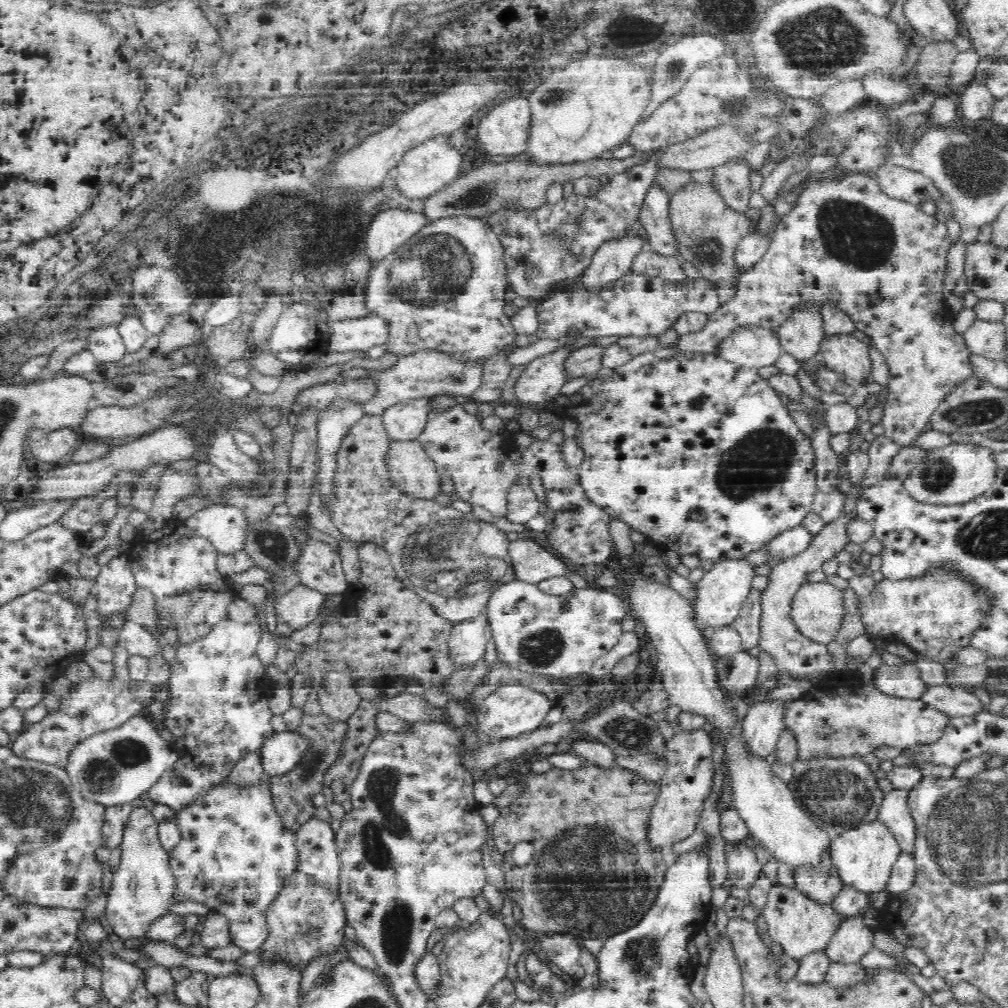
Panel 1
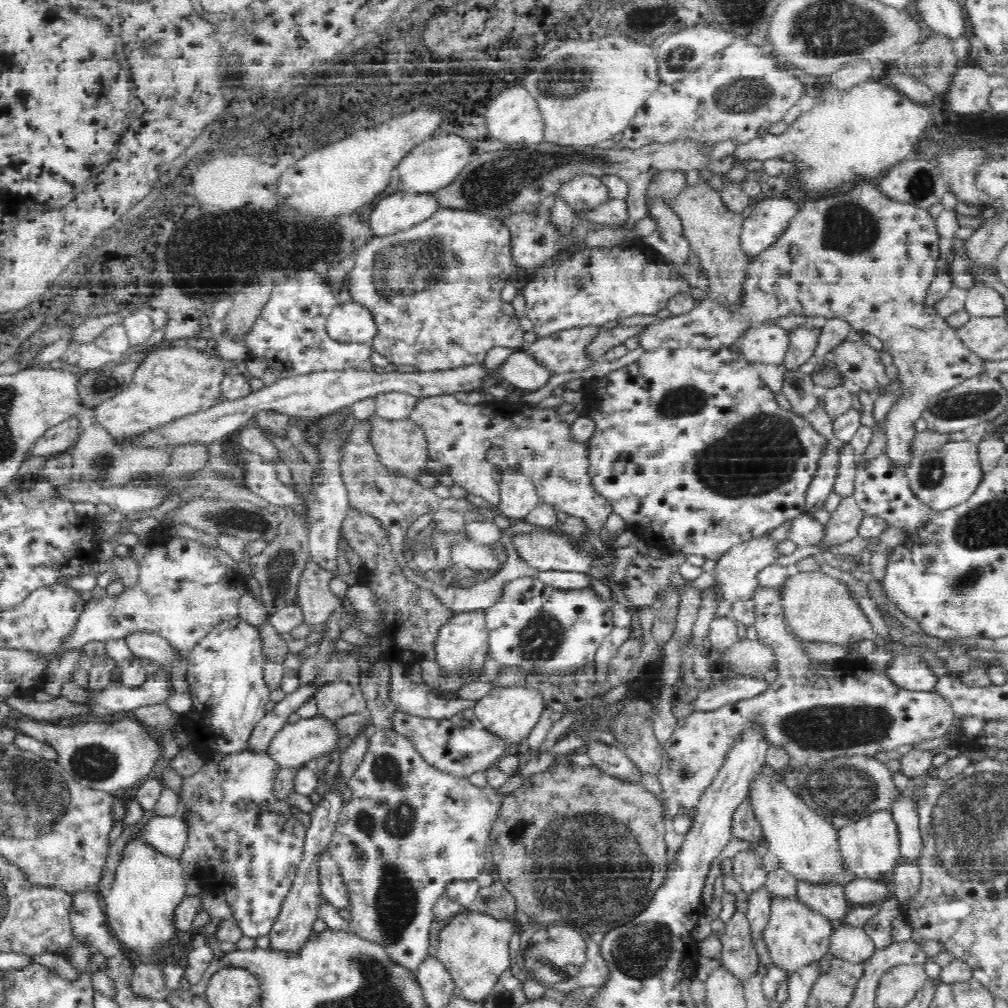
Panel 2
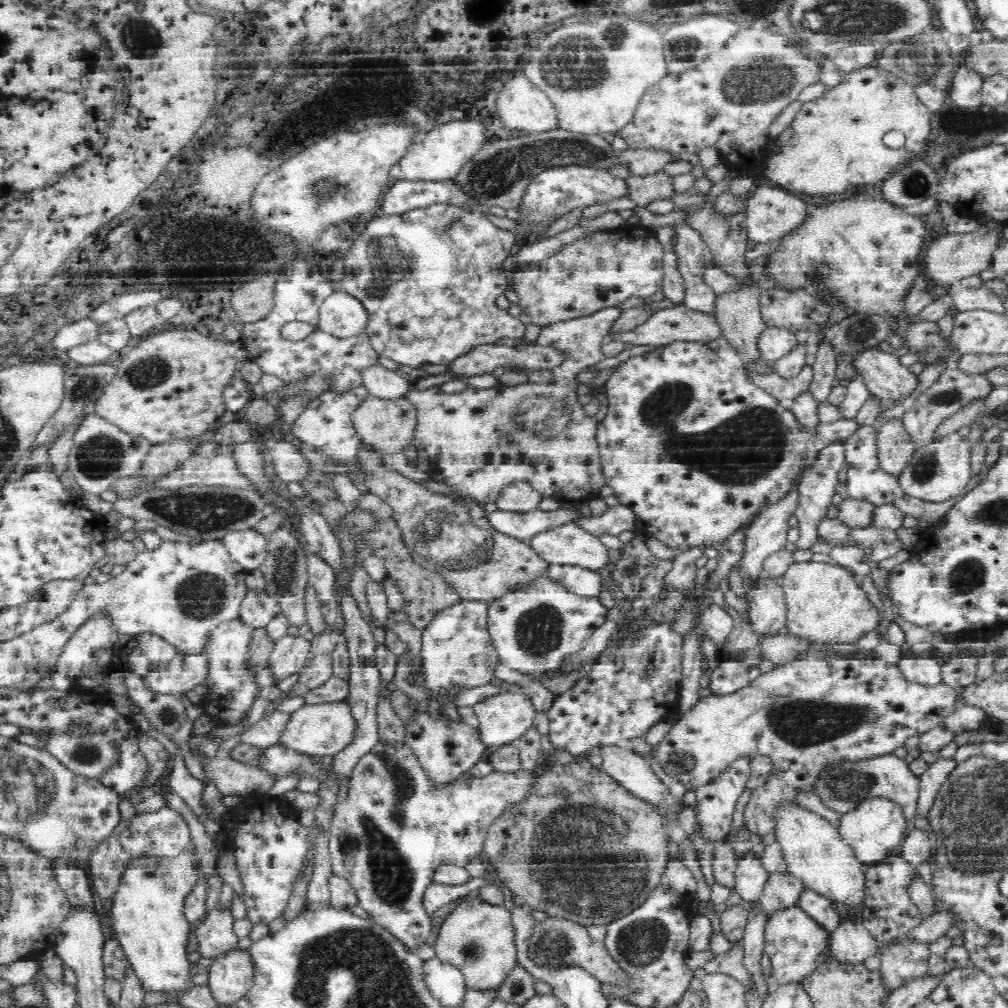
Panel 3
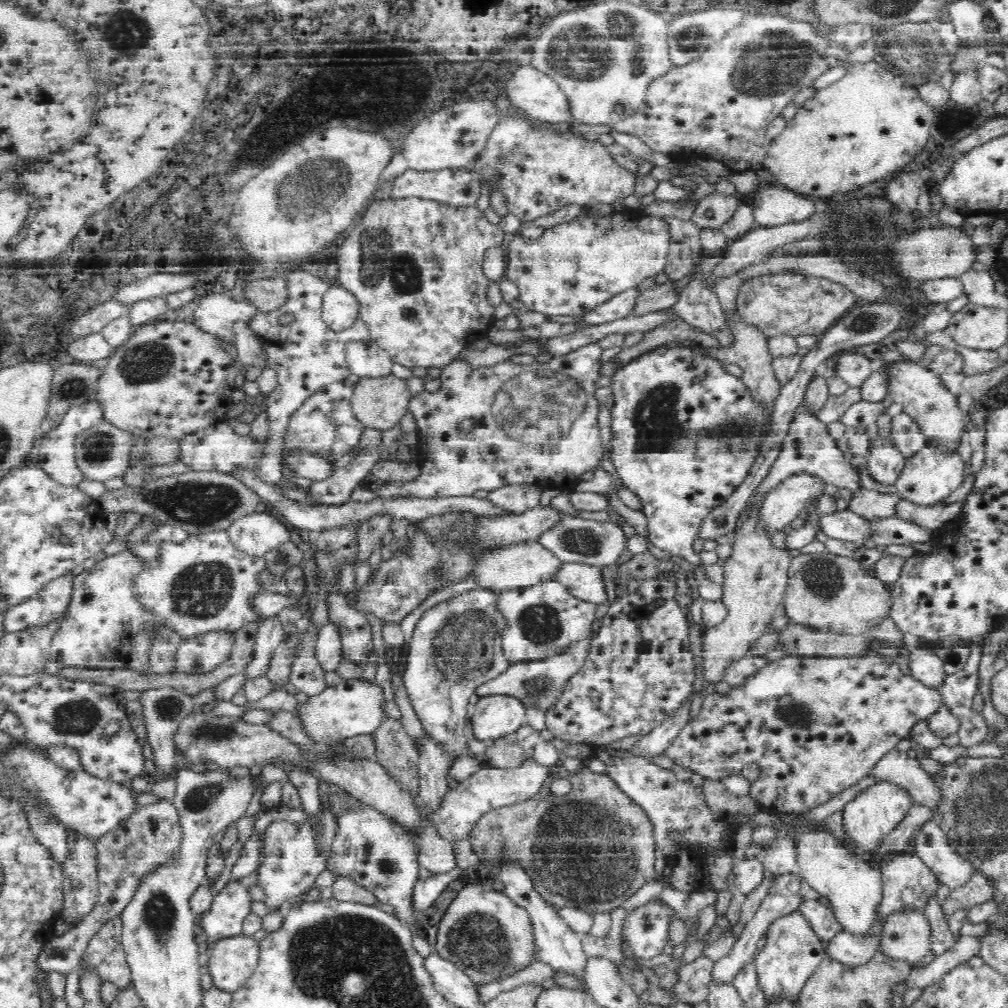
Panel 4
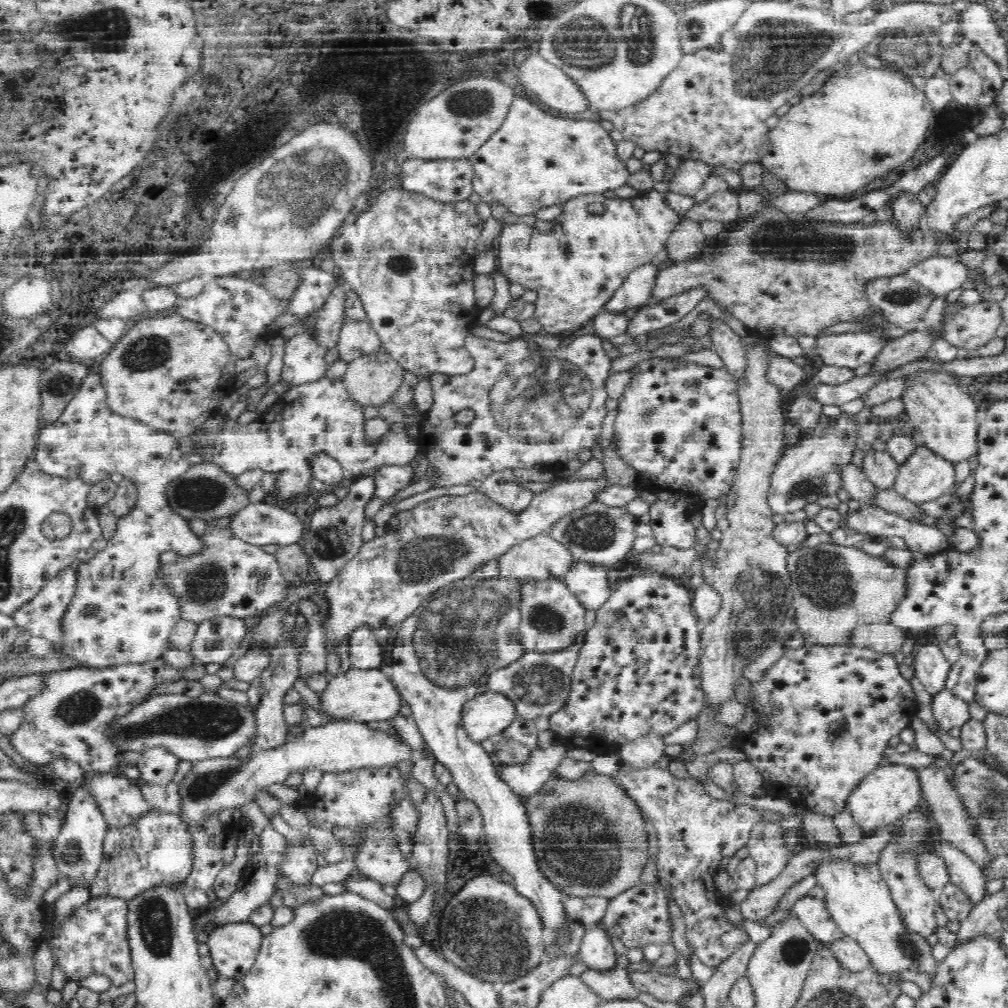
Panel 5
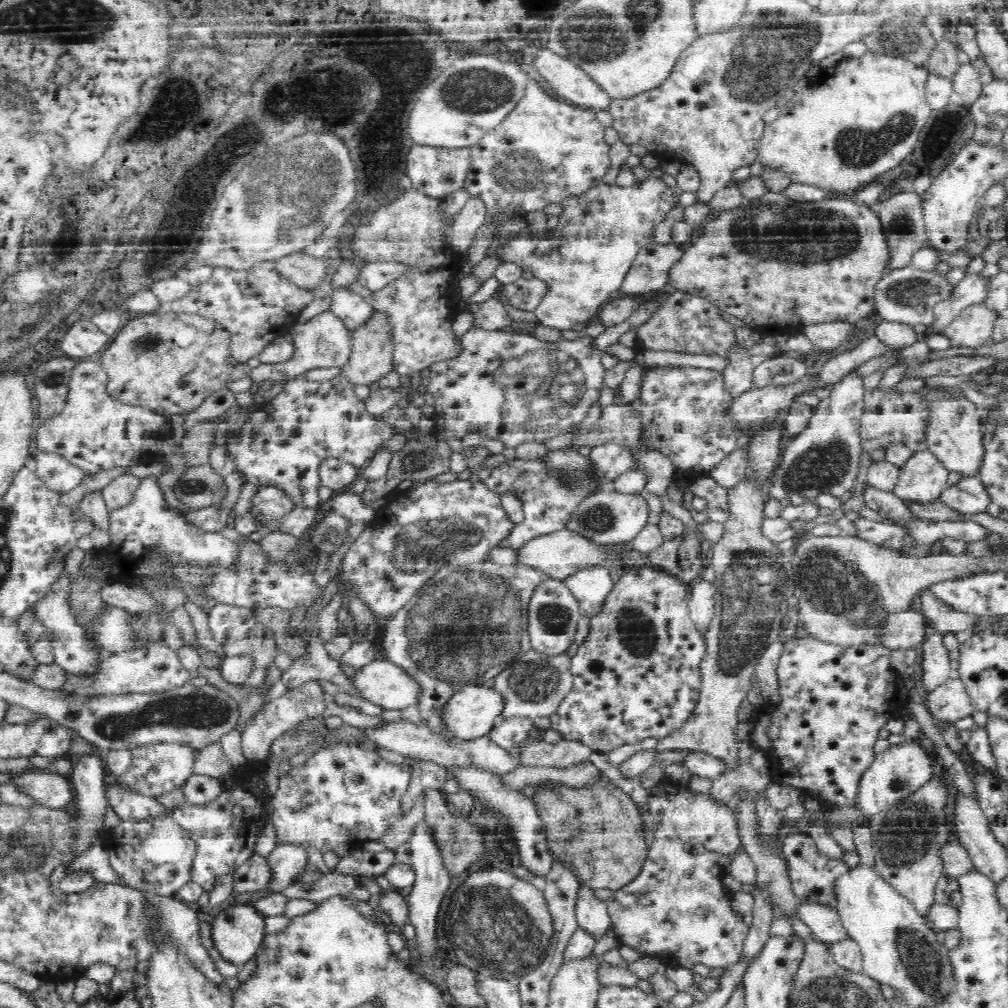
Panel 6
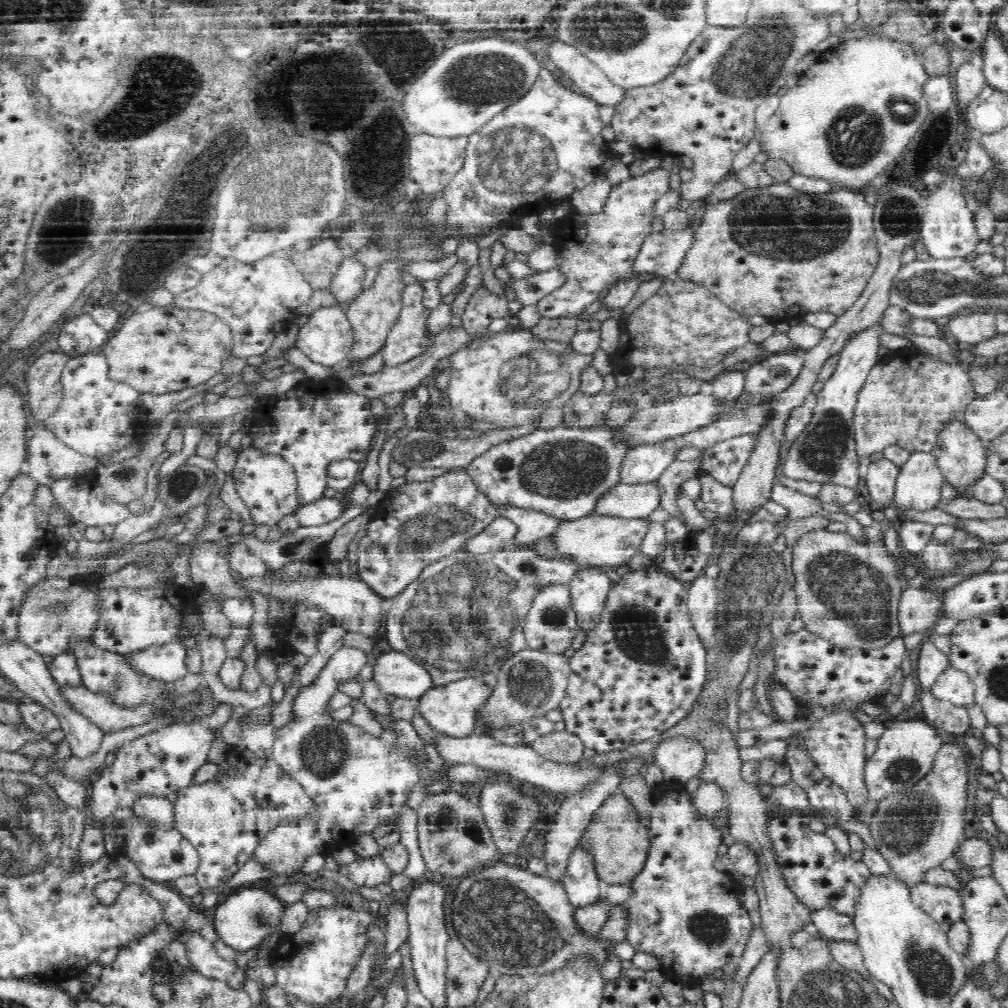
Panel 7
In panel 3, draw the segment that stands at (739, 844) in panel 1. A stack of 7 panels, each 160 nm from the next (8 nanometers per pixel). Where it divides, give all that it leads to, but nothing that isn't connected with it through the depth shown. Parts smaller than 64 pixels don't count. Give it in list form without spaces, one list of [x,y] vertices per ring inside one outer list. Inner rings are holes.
[[[745,855],[737,860],[736,880],[737,885],[734,890],[747,901],[758,901],[763,886],[769,877],[768,871],[764,869],[764,864],[760,858]]]

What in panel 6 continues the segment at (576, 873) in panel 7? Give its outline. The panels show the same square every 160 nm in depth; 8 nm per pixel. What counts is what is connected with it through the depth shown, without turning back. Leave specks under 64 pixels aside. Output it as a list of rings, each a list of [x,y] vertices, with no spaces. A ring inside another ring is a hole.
[[[579,888],[575,913],[578,929],[590,935],[596,942],[600,942],[612,930],[612,921],[608,916],[606,903],[598,901],[590,889]]]

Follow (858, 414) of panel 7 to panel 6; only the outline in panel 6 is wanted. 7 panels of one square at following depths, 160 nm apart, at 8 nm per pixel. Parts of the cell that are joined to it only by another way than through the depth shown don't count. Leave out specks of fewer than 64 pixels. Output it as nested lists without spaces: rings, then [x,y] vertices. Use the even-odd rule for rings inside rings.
[[[924,386],[923,390],[918,392],[918,394],[906,393],[906,396],[897,396],[897,394],[893,394],[892,392],[880,392],[878,389],[874,389],[871,393],[866,393],[864,398],[864,414],[861,418],[861,427],[859,430],[863,450],[871,451],[876,448],[886,448],[892,442],[903,442],[906,446],[912,447],[914,452],[926,450],[926,435],[924,434],[925,412],[920,404],[921,394],[926,392],[926,388],[929,388],[929,386]]]

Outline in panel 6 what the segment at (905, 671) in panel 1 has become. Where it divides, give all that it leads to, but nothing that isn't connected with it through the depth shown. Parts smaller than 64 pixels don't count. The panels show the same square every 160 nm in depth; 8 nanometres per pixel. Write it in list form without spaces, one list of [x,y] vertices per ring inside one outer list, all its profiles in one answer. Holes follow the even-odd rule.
[[[940,634],[927,636],[922,646],[923,688],[929,693],[936,690],[947,680],[954,679],[952,657],[943,646]]]

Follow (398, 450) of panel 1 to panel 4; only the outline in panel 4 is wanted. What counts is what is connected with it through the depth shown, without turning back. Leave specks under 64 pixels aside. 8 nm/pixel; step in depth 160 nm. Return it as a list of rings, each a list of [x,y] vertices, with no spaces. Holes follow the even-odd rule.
[[[396,377],[388,378],[388,380],[360,379],[357,386],[354,386],[351,409],[353,410],[354,418],[364,429],[390,432],[390,430],[398,428],[398,424],[404,420],[412,397],[411,392],[402,379]]]

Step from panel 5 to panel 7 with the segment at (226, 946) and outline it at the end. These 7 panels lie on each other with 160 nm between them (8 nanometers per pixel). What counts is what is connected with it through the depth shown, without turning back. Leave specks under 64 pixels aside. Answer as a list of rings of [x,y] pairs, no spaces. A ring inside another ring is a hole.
[[[251,887],[236,891],[221,904],[214,907],[211,914],[212,928],[216,931],[218,939],[233,952],[246,952],[254,948],[278,928],[280,914],[285,908],[274,899],[270,892],[264,889]]]

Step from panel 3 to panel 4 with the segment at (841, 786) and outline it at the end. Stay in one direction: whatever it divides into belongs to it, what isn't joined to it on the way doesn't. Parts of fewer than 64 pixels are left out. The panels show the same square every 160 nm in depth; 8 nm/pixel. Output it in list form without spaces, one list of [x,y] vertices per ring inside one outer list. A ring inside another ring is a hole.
[[[897,748],[887,752],[868,775],[875,783],[890,783],[890,786],[902,789],[913,803],[936,809],[940,789],[930,781],[930,775],[920,767],[919,760],[911,759],[905,752]]]

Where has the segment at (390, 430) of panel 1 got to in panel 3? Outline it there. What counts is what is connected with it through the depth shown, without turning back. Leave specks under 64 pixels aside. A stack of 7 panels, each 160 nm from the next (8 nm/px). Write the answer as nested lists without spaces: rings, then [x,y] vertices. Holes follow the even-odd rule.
[[[378,364],[363,374],[363,385],[368,389],[371,398],[381,402],[396,404],[398,400],[407,398],[411,382],[400,377],[400,372],[389,371]]]

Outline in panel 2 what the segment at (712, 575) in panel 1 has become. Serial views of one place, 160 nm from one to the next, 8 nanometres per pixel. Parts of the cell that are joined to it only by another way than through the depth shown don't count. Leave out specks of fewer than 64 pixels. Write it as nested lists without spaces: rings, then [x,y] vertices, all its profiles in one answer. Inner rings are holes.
[[[769,536],[759,538],[759,540],[748,541],[742,545],[734,546],[726,554],[723,554],[716,564],[716,569],[712,573],[713,582],[710,585],[710,598],[713,598],[714,606],[719,606],[721,602],[728,602],[734,606],[736,602],[744,602],[753,599],[755,591],[758,589],[756,576],[760,570],[773,564],[779,554],[775,550],[776,542]]]

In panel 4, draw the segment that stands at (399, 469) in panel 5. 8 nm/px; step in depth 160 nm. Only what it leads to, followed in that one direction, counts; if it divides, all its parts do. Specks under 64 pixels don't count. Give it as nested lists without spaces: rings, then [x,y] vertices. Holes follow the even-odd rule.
[[[598,342],[596,344],[586,344],[586,346],[582,346],[582,348],[578,348],[578,350],[574,350],[574,352],[570,352],[570,354],[565,354],[564,356],[552,357],[550,361],[545,363],[537,363],[533,362],[531,365],[526,367],[517,366],[511,364],[509,360],[505,360],[502,363],[498,363],[489,369],[478,369],[472,371],[464,360],[451,362],[448,366],[445,366],[441,369],[441,375],[439,376],[441,380],[441,388],[435,393],[424,391],[421,394],[414,395],[411,398],[409,411],[412,414],[412,418],[416,420],[416,434],[419,437],[419,444],[425,445],[425,453],[427,461],[425,461],[422,466],[422,474],[421,477],[414,482],[411,483],[402,483],[396,485],[396,483],[392,484],[379,484],[377,485],[377,491],[375,495],[380,497],[388,497],[388,496],[402,496],[402,497],[416,497],[416,498],[435,498],[441,499],[446,497],[472,497],[474,492],[480,492],[480,490],[484,490],[484,492],[492,493],[495,490],[502,489],[503,486],[508,485],[535,485],[542,490],[546,490],[546,488],[556,488],[556,490],[563,490],[564,493],[570,494],[572,492],[576,492],[575,488],[578,482],[584,482],[586,478],[590,478],[593,470],[598,468],[598,464],[602,464],[602,460],[604,460],[604,444],[602,444],[602,440],[600,439],[600,424],[598,424],[598,401],[594,398],[595,382],[599,379],[600,373],[599,368],[601,368],[600,358],[602,356],[604,350],[600,348]],[[529,410],[528,416],[526,417],[527,421],[532,424],[532,430],[528,430],[532,436],[528,436],[528,440],[530,442],[526,442],[526,434],[522,436],[523,431],[527,426],[528,422],[524,421],[521,416],[518,416],[520,413]],[[464,422],[472,422],[472,430],[465,430],[460,428]]]

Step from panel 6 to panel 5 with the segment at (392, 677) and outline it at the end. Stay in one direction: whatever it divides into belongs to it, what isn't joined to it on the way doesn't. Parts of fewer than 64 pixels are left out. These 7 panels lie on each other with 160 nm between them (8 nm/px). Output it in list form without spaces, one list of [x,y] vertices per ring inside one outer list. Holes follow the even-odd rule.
[[[350,668],[345,673],[329,679],[326,690],[318,694],[322,704],[322,716],[329,718],[329,723],[352,722],[360,726],[369,726],[372,722],[393,720],[399,714],[401,695],[392,681],[381,670],[360,670]]]

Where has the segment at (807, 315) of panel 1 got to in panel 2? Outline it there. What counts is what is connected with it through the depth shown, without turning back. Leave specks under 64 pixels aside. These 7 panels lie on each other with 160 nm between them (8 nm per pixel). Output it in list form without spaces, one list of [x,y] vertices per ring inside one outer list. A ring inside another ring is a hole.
[[[806,323],[789,331],[786,330],[788,333],[788,350],[782,364],[788,370],[798,369],[805,361],[814,360],[820,331],[820,328],[812,328]]]

